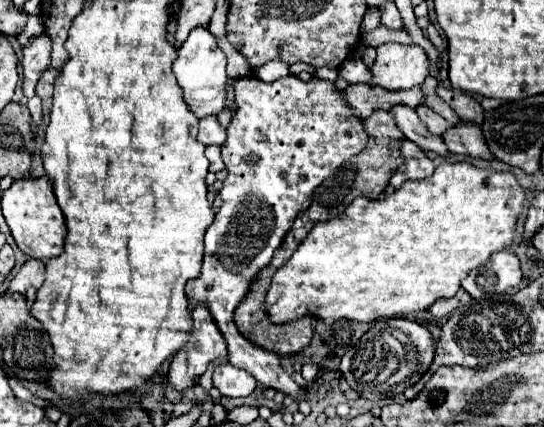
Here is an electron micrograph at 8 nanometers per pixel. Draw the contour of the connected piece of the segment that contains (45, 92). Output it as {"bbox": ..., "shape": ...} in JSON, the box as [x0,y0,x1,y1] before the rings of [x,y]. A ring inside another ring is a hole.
{"bbox":[36,67,58,97],"shape":[[[52,67],[44,71],[42,79],[40,79],[40,81],[38,81],[38,85],[36,85],[36,95],[38,95],[38,97],[50,97],[50,95],[52,95],[56,75],[58,75],[58,71],[54,71]]]}

